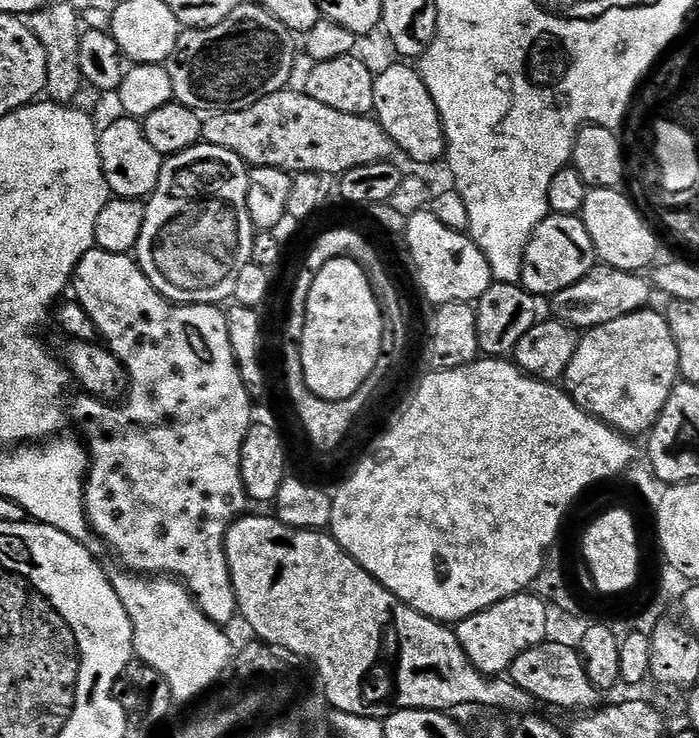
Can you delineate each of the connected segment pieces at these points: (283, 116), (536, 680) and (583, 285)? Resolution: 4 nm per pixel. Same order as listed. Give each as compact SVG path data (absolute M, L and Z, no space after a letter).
M303 90L292 91L270 94L246 110L211 113L204 120L203 143L222 146L238 154L238 158L242 158L252 168L277 168L289 174L316 172L321 178L338 178L346 170L354 170L354 166L393 159L392 152L397 151L396 143L371 115L342 114L342 110L333 110L330 106L322 106L322 102L314 102L314 98L310 98Z
M547 639L543 644L527 648L518 658L514 658L510 669L512 683L522 686L533 701L553 704L565 708L571 714L587 714L601 707L602 692L591 682L584 668L584 657L576 648Z
M597 266L586 278L551 297L551 315L577 330L597 328L606 322L614 322L614 318L647 309L651 305L648 303L652 300L652 294L654 295L654 288L647 275Z

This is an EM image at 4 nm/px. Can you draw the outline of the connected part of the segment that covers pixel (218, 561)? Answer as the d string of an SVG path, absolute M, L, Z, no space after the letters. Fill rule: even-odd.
M97 247L91 248L78 262L70 288L73 293L76 291L75 301L93 320L99 339L120 359L122 366L126 366L128 371L128 394L122 402L105 402L94 396L80 394L80 397L70 404L70 419L90 453L88 474L84 482L84 509L88 515L88 523L92 525L93 533L99 539L101 536L112 547L113 554L124 563L121 565L127 571L179 580L191 592L206 618L210 618L218 625L228 626L232 619L237 619L238 609L234 582L230 578L230 566L226 558L226 534L230 526L245 515L247 508L244 507L250 504L248 492L242 482L240 463L246 434L254 423L252 417L254 397L246 390L242 374L236 365L234 350L230 346L228 317L214 304L177 304L167 300L150 282L150 278L146 278L146 274L131 255L110 254Z

